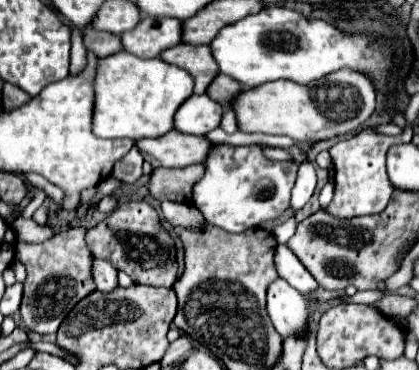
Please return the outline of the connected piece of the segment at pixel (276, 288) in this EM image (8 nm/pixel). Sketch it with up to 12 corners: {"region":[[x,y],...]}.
{"region":[[284,279],[270,284],[268,315],[282,337],[312,329],[306,297]]}

